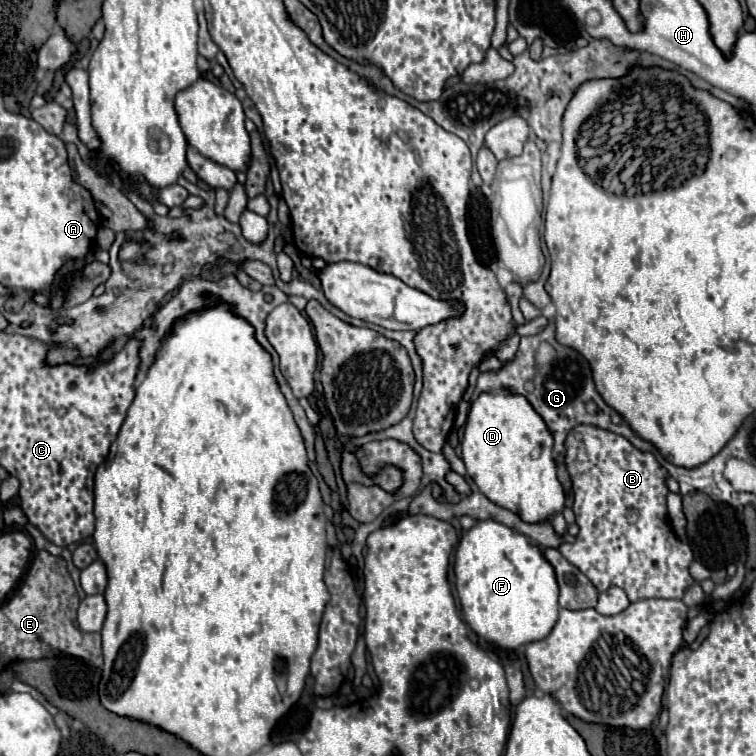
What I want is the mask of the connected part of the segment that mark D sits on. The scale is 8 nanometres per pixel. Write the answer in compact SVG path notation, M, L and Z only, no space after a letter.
M507 391L479 395L477 401L471 405L461 447L467 475L471 477L475 487L499 507L513 511L525 523L543 523L563 511L565 495L561 483L557 481L557 465L553 459L553 435L525 397L509 395Z

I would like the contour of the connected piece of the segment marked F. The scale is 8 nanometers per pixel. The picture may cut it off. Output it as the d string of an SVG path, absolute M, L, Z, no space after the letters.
M479 521L461 537L453 571L463 619L485 641L513 651L545 639L553 629L559 587L553 567L533 539L497 521Z

